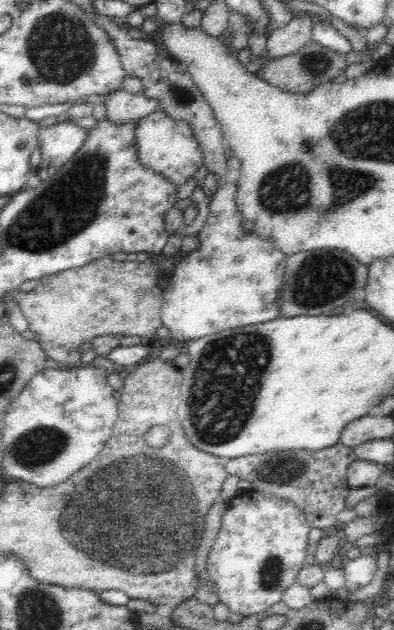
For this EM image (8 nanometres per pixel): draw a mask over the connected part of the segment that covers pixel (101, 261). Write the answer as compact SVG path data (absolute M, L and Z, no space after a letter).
M106 255L84 266L39 278L36 288L30 292L21 292L16 298L16 304L27 318L29 330L38 335L36 341L44 346L46 355L66 367L80 368L83 365L78 347L96 336L122 334L124 337L140 337L145 342L145 339L151 339L163 326L163 289L160 289L158 279L159 273L148 259L144 262L116 261L111 255Z

